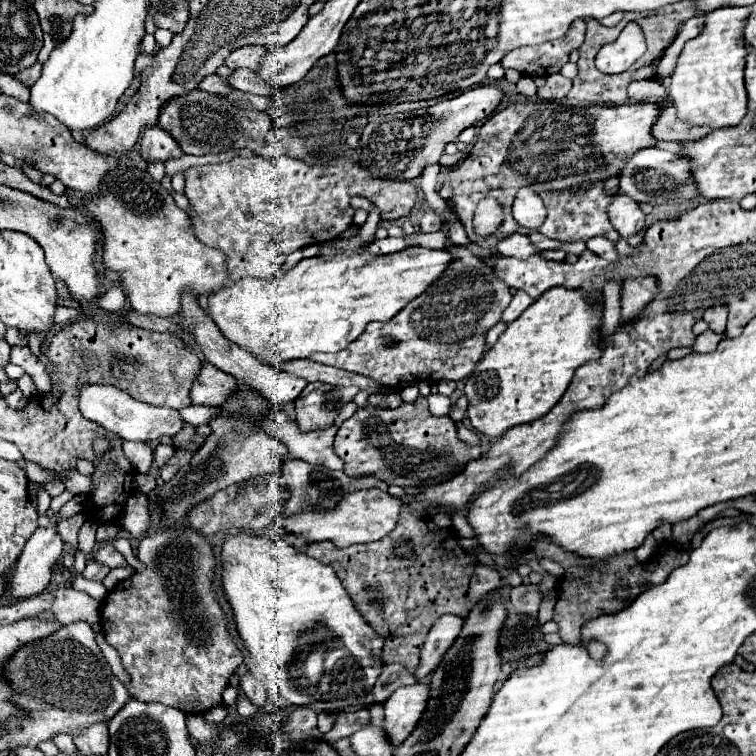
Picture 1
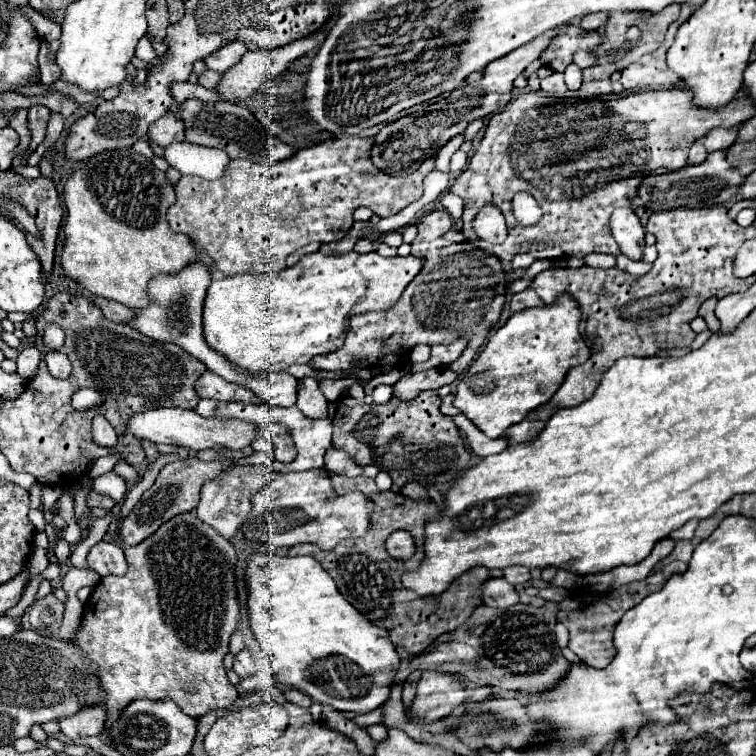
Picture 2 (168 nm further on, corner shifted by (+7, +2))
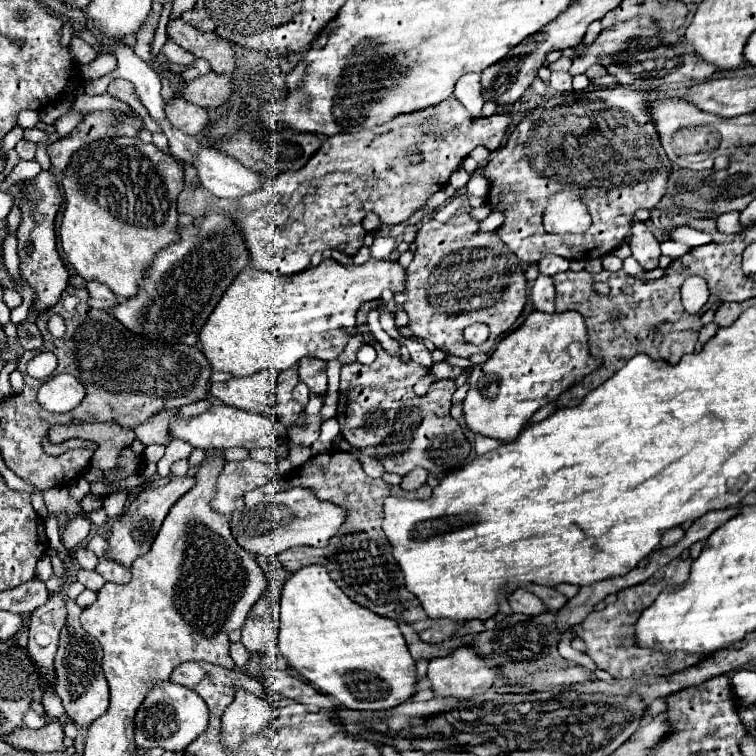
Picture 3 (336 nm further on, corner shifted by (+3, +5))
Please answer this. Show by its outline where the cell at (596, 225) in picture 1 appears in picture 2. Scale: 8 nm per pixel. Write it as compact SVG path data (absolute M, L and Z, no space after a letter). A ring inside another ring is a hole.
M661 89L661 91L645 91L645 93L633 93L623 99L611 99L611 101L595 101L595 99L553 99L553 97L541 97L537 93L527 93L519 95L513 99L505 111L493 115L485 127L485 135L471 157L467 169L453 181L451 193L459 195L465 201L463 209L463 233L465 237L471 235L471 221L475 213L479 211L481 205L487 201L495 203L505 219L507 219L507 229L509 229L509 261L515 253L519 251L535 251L535 257L547 257L547 259L557 259L557 257L583 257L587 253L609 253L609 255L619 255L619 247L609 231L609 215L613 213L615 207L629 205L629 197L635 195L637 187L625 187L625 179L637 177L641 179L643 175L653 173L659 165L667 169L677 169L687 163L687 151L691 143L699 137L703 137L709 129L713 127L725 127L731 129L741 119L749 119L753 115L753 107L741 99L741 93L729 107L723 107L721 111L701 111L699 107L689 105L689 91L683 89ZM635 153L635 163L627 161L625 155ZM609 169L617 171L617 179L611 181L613 173L609 175ZM581 173L587 175L587 185L585 179L579 177ZM579 177L579 193L575 195L575 187L567 183L567 179ZM517 191L527 191L527 193L539 193L539 205L543 209L543 217L537 223L535 229L523 229L517 225L511 213L511 197ZM561 197L561 201L559 201Z

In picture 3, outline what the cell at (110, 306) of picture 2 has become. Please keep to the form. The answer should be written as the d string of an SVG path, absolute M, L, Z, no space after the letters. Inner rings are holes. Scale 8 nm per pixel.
M89 282L87 290L89 290L89 306L93 306L93 308L109 310L109 308L113 308L113 304L119 302L119 298L109 290L109 286L105 286L101 282Z

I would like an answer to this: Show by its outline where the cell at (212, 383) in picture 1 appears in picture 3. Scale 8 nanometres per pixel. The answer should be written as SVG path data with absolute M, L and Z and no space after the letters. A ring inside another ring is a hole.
M261 370L249 378L231 378L227 382L215 382L209 394L227 406L241 408L245 412L277 416L277 372Z

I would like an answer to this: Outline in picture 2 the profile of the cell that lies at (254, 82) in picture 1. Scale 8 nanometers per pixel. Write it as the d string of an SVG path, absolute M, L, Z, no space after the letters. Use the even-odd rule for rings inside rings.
M205 71L201 77L199 77L199 85L203 85L203 87L207 87L207 89L215 89L217 85L219 85L219 81L221 81L221 73L217 73L217 71Z

